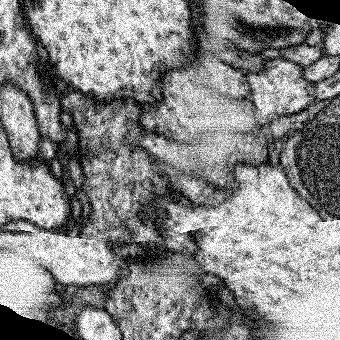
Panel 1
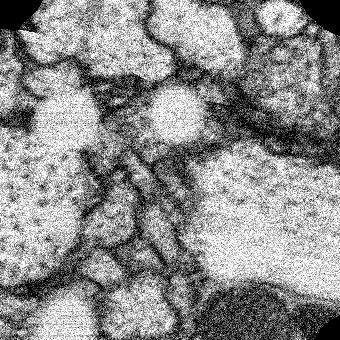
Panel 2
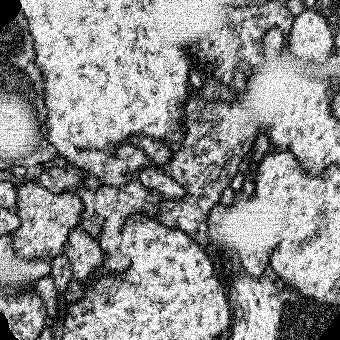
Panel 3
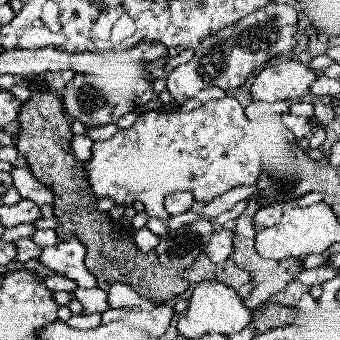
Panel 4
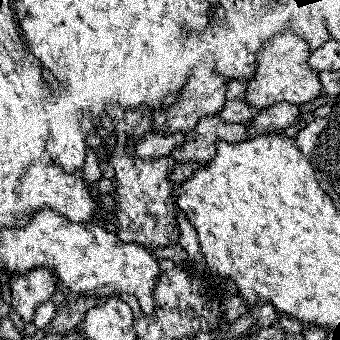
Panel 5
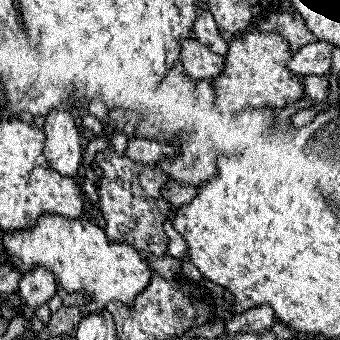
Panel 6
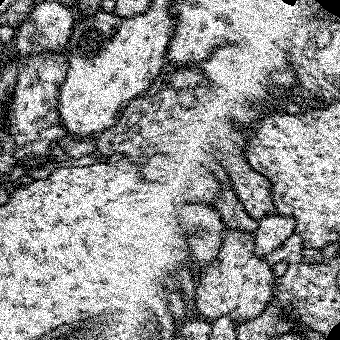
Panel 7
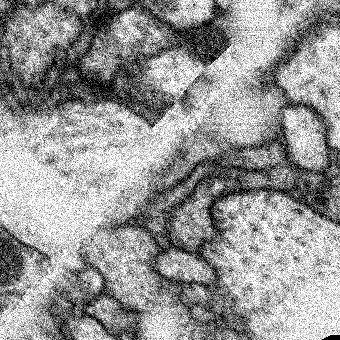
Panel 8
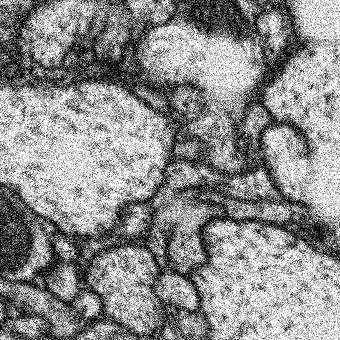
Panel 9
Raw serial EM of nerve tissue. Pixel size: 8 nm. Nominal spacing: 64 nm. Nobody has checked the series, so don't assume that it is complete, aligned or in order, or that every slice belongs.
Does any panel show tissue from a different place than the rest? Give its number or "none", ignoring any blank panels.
4

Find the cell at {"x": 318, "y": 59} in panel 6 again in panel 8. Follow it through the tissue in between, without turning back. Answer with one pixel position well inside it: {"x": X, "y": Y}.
{"x": 92, "y": 283}

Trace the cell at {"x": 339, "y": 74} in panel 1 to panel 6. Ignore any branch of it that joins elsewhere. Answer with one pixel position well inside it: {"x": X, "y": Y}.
{"x": 316, "y": 86}

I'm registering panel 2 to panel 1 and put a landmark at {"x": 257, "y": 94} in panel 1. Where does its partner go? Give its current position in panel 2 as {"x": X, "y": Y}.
{"x": 134, "y": 291}

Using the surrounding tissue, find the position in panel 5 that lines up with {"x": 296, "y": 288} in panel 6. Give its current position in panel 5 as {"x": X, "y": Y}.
{"x": 301, "y": 278}

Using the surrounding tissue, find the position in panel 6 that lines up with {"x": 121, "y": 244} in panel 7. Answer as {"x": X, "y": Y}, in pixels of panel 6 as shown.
{"x": 255, "y": 192}

